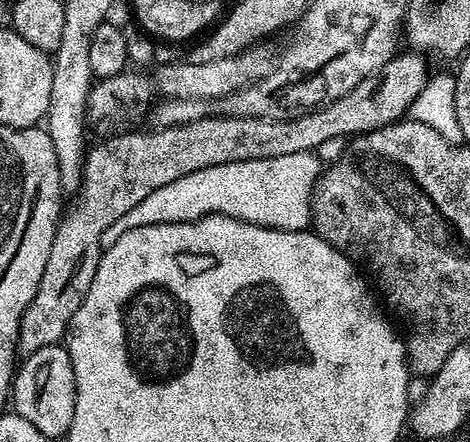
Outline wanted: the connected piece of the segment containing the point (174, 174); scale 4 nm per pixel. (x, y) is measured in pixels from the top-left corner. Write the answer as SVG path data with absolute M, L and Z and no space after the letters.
M419 52L407 53L397 53L381 70L366 76L366 80L362 80L350 92L346 92L346 96L297 118L270 120L205 116L181 126L152 128L152 131L132 128L127 132L117 132L105 137L96 147L93 145L84 159L83 178L74 198L76 203L73 204L72 211L68 210L60 219L50 247L50 256L47 257L46 268L43 269L42 280L39 281L38 292L35 293L34 300L30 302L26 312L22 314L17 340L19 353L27 356L38 352L38 348L55 346L65 341L70 320L74 320L74 312L78 312L82 300L86 300L90 284L94 284L94 272L98 272L102 253L102 232L106 232L106 228L110 228L110 224L114 224L118 216L130 212L130 208L135 208L141 200L146 200L146 196L150 196L154 188L162 188L173 180L187 176L189 172L198 172L198 168L214 168L214 164L234 164L242 160L270 160L274 156L290 156L293 152L307 150L315 152L318 144L323 144L325 140L351 140L359 135L381 130L383 126L389 126L392 122L401 121L411 111L414 100L418 100L430 77L430 69L428 70L427 64L424 63L427 62L425 55Z

